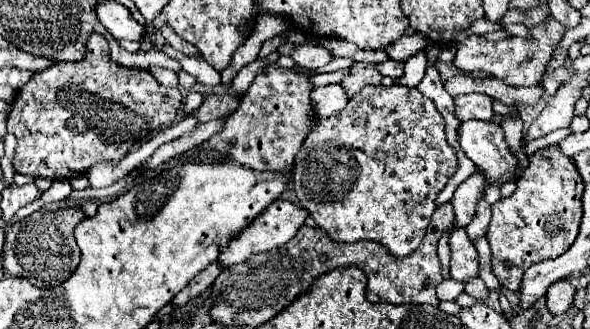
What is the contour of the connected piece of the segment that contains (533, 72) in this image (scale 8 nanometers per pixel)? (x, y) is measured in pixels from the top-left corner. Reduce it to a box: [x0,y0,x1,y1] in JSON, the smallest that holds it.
[453,16,567,86]

